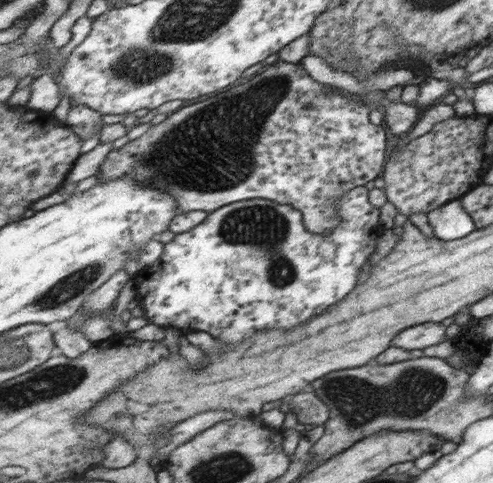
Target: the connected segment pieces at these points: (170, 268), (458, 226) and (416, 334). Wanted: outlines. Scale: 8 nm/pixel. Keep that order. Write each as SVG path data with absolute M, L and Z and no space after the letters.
M368 186L353 187L342 196L338 206L341 224L325 234L309 232L304 213L298 208L269 199L239 201L208 213L201 225L175 235L165 244L160 257L134 277L135 298L144 308L147 324L176 327L183 332L202 330L224 342L238 344L246 342L260 330L289 330L323 314L329 306L343 300L355 286L359 269L383 232L379 226L379 210L368 200L368 189Z
M460 198L434 208L426 216L428 225L439 240L457 240L475 230L473 221L461 208Z
M423 323L413 325L411 328L405 328L405 332L401 332L401 336L397 336L395 347L405 350L419 350L439 344L451 335L453 329L445 328L439 323Z

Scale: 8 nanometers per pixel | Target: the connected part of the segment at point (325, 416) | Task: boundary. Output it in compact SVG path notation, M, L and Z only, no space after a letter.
M315 392L299 393L291 400L290 410L303 425L324 426L330 417L330 408Z

